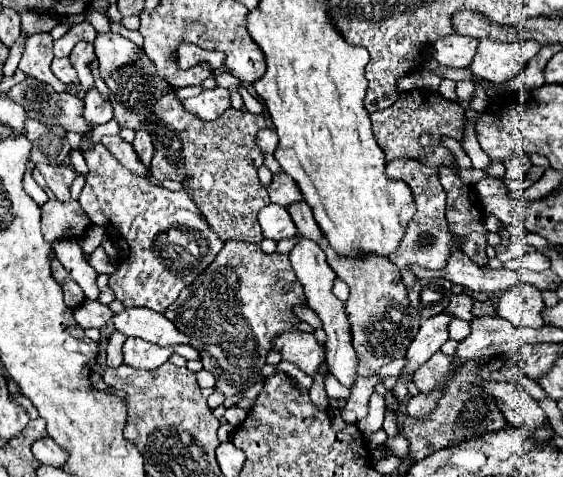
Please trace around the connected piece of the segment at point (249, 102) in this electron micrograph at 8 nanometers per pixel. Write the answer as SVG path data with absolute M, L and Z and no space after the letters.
M239 86L239 93L242 96L244 107L246 107L248 112L259 114L263 111L263 105L244 86Z

